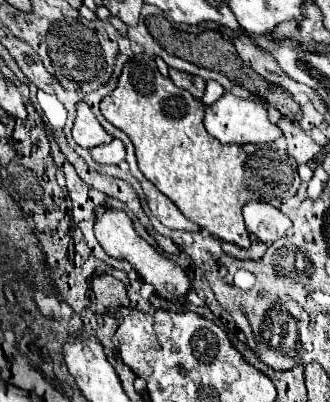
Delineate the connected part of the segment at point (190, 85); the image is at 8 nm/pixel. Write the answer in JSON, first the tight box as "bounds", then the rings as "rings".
{"bounds":[169,68,205,98],"rings":[[[169,68],[169,78],[179,86],[179,88],[185,88],[187,92],[191,92],[195,98],[201,98],[203,96],[203,90],[205,90],[205,82],[197,76],[191,76],[191,74],[185,74],[185,72],[179,72],[179,70],[173,70]]]}

